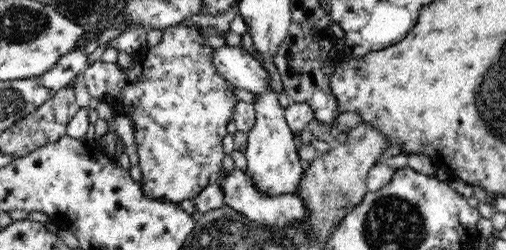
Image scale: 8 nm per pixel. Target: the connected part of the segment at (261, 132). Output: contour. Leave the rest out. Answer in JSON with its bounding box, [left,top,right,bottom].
[245,90,303,197]

